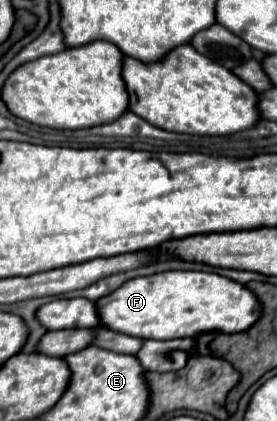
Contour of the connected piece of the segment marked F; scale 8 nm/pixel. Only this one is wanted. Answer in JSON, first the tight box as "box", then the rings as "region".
{"box":[97,270,261,340],"region":[[[185,270],[133,278],[113,294],[97,300],[97,308],[103,326],[143,340],[187,338],[211,330],[235,334],[249,330],[261,318],[261,302],[247,286],[215,272]]]}

